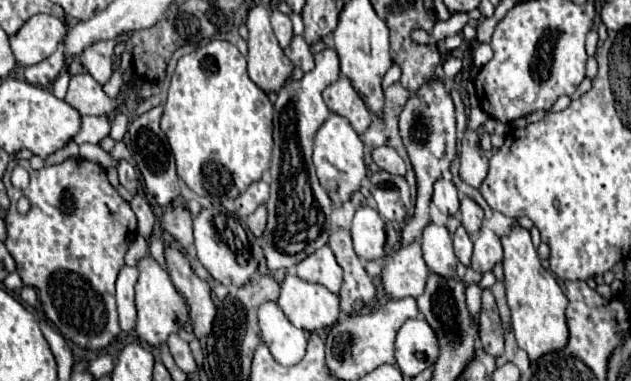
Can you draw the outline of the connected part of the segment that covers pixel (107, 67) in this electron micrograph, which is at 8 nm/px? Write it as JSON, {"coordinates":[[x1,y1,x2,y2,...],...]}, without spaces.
{"coordinates":[[119,38,97,42,89,48,85,48,85,52,81,54,83,68,87,68,87,72,101,84,105,84,113,72,113,56,115,56,113,48,117,42,119,42]]}

